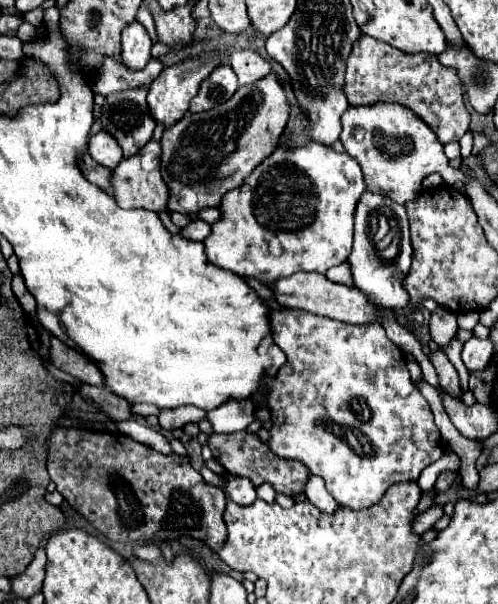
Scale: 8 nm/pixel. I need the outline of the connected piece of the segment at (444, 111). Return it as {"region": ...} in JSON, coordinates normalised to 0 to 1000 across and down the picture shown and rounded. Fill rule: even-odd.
{"region":[[[727,58],[723,68],[715,68],[715,81],[707,81],[707,94],[699,94],[691,151],[699,154],[703,174],[795,167],[823,177],[867,210],[884,237],[920,233],[940,217],[944,187],[932,174],[932,161],[924,154],[924,134],[916,134],[916,121],[908,121],[908,114],[892,114],[876,101],[876,94],[855,88],[819,91],[807,88],[803,81],[771,75],[767,68]]]}

